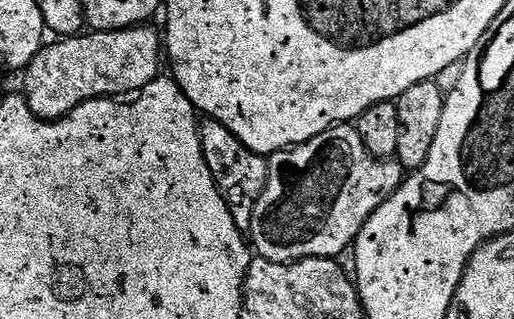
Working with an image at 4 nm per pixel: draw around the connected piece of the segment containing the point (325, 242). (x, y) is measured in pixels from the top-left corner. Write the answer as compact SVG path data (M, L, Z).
M340 123L324 133L303 143L295 143L285 151L276 151L269 156L270 172L262 195L256 201L250 230L249 242L253 250L263 259L277 263L295 263L297 259L333 259L351 246L360 229L392 197L394 188L404 181L404 168L393 158L377 159L366 147L357 126Z

